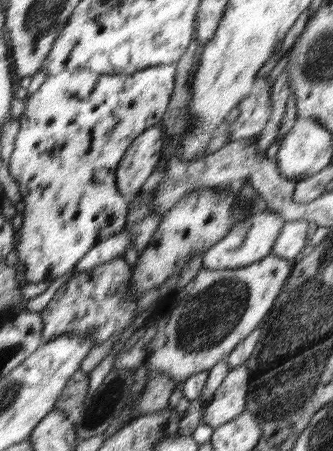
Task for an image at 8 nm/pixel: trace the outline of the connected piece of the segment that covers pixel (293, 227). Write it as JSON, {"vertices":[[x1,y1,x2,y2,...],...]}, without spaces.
{"vertices":[[309,220,286,222,271,254,286,260,298,259,303,252,304,245,308,242,306,239,308,223]]}

